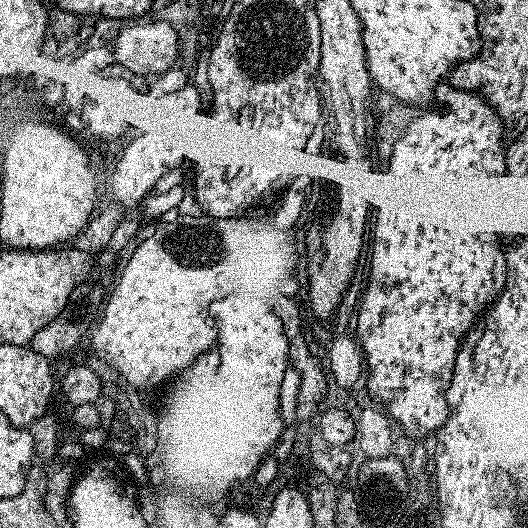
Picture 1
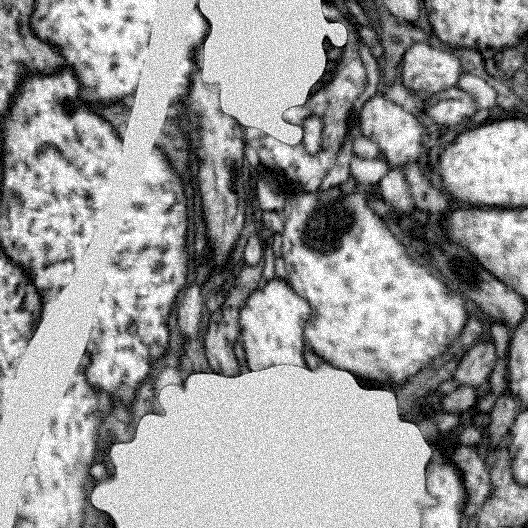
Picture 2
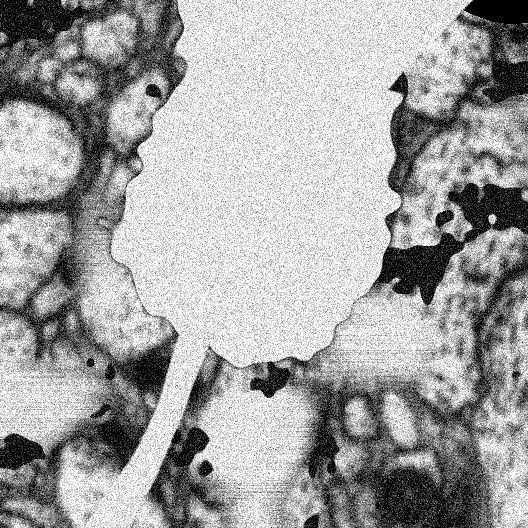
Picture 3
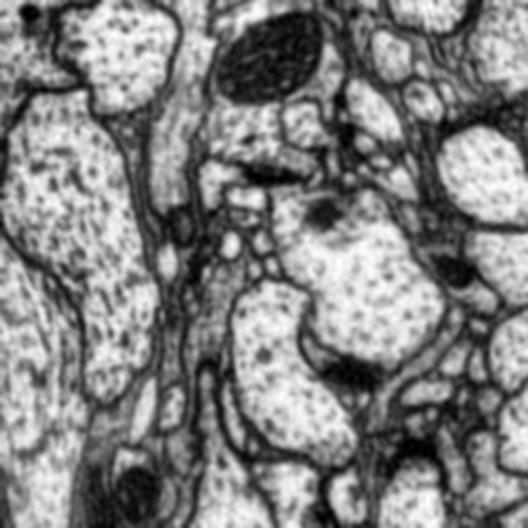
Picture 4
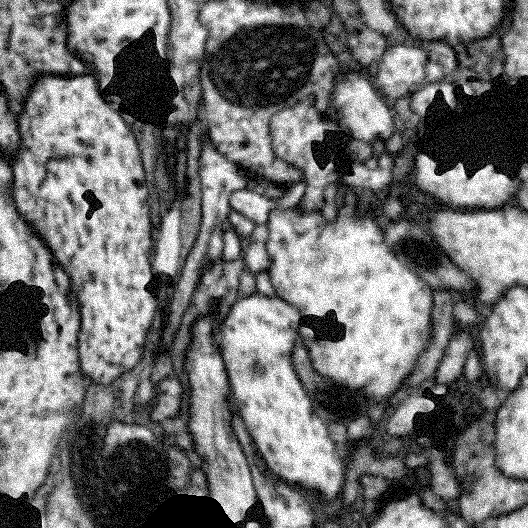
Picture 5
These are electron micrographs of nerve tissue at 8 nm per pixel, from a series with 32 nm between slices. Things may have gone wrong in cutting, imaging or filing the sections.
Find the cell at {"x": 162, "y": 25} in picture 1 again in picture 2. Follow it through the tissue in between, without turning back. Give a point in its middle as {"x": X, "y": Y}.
{"x": 430, "y": 72}

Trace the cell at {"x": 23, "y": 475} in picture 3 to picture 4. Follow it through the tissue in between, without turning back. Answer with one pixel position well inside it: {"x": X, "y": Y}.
{"x": 493, "y": 491}

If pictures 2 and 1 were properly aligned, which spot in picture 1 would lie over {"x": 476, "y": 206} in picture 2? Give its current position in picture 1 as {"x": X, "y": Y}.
{"x": 56, "y": 248}

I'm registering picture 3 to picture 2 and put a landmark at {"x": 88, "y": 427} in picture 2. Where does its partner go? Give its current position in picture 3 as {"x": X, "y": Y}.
{"x": 481, "y": 443}

